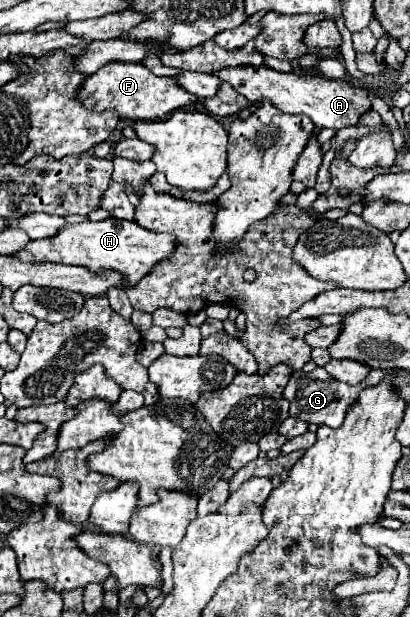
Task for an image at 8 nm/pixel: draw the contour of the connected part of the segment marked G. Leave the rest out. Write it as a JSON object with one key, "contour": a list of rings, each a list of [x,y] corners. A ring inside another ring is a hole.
{"contour":[[[319,366],[313,372],[307,372],[307,374],[303,370],[293,370],[293,374],[289,376],[289,384],[283,390],[283,398],[291,404],[289,416],[301,418],[301,420],[313,422],[313,424],[327,424],[331,428],[339,428],[343,424],[343,418],[345,418],[345,412],[347,412],[349,404],[353,400],[357,400],[363,386],[377,384],[385,376],[387,376],[387,370],[371,370],[359,386],[347,386],[347,384],[337,382],[335,378],[331,378],[325,372],[325,368],[319,368]]]}

